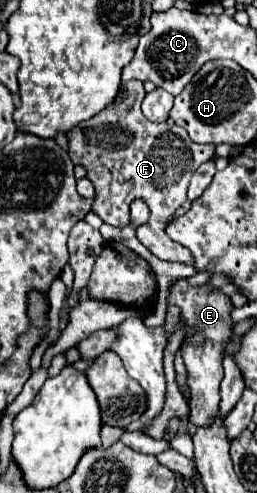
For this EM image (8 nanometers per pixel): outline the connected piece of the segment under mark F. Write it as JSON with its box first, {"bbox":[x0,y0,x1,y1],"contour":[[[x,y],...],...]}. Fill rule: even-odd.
{"bbox":[69,80,215,264],"contour":[[[131,80],[127,86],[129,98],[119,106],[109,106],[89,120],[89,124],[77,124],[69,138],[69,156],[73,164],[87,168],[87,178],[95,184],[95,200],[91,210],[111,226],[129,224],[129,204],[141,198],[151,208],[151,218],[147,224],[137,226],[139,242],[161,260],[193,264],[191,252],[169,240],[165,236],[165,226],[169,216],[173,216],[187,200],[187,186],[199,164],[207,162],[215,154],[213,144],[195,144],[189,140],[187,132],[171,124],[155,124],[145,120],[141,112],[141,100],[145,98],[145,88],[141,80]]]}

